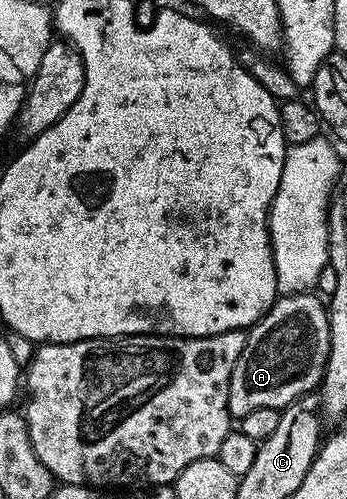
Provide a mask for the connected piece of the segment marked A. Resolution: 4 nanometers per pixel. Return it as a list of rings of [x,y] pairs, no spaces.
[[[317,293],[283,294],[255,326],[249,327],[244,352],[232,368],[228,388],[231,419],[240,420],[255,408],[281,411],[283,406],[321,387],[330,343],[327,309]]]

